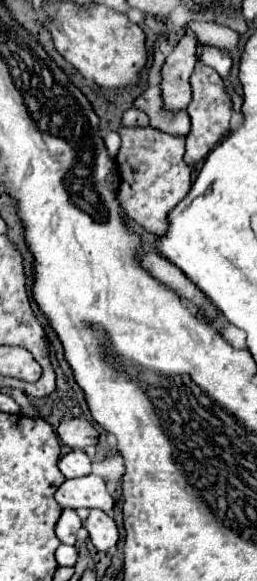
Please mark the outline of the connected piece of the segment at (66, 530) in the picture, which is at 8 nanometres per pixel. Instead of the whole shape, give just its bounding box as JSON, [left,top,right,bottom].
[55,508,81,544]

